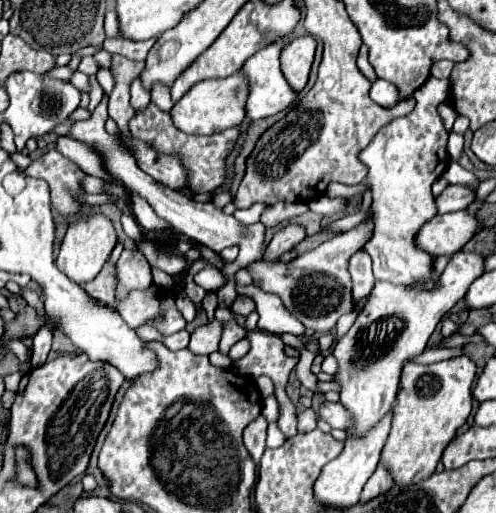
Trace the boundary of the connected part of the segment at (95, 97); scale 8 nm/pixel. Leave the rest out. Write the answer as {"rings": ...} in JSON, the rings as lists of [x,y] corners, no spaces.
{"rings":[[[90,77],[90,85],[92,85],[92,91],[90,91],[90,113],[96,109],[96,105],[102,101],[102,97],[104,97],[104,91],[102,91],[102,87],[98,85],[98,81],[94,79],[94,77]]]}

